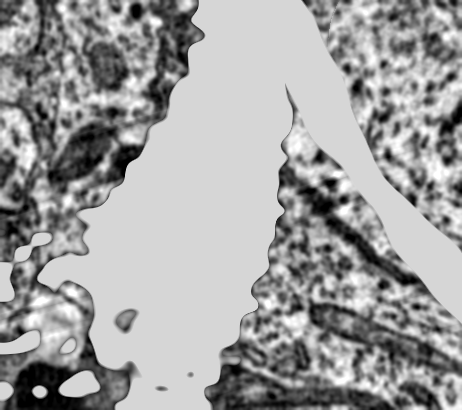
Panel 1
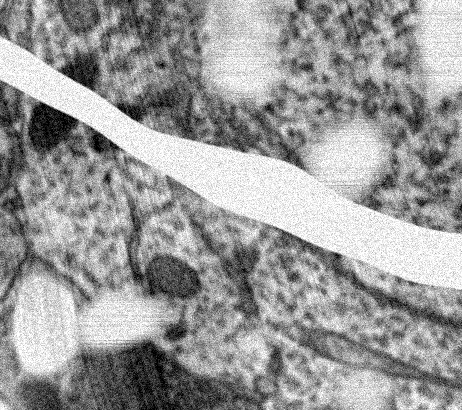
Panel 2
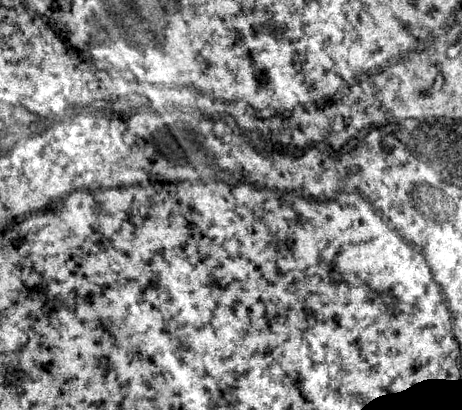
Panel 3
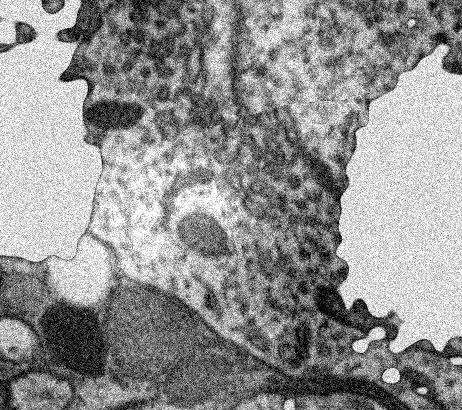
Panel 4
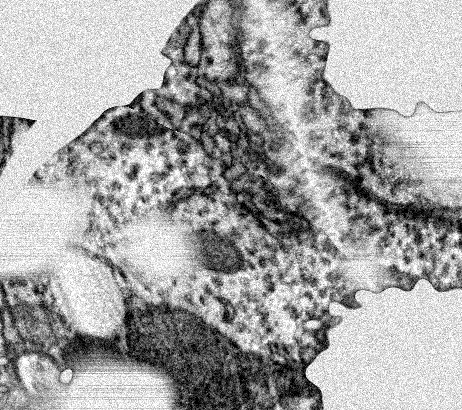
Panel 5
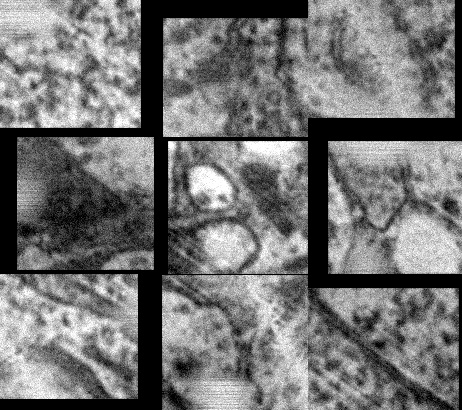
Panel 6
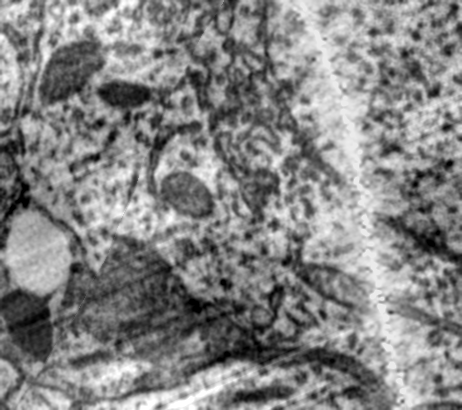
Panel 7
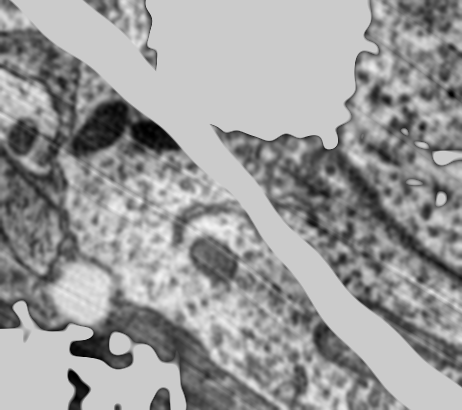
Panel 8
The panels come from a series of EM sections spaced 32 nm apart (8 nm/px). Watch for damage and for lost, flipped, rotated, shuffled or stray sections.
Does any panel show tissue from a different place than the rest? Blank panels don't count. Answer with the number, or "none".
3

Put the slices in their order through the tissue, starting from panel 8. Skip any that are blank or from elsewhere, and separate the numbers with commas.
8, 1, 4, 5, 7, 2, 6

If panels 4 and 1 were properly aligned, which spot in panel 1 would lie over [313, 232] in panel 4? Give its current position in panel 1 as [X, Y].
[302, 255]

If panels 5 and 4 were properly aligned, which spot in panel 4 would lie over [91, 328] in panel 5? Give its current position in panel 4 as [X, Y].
[76, 300]

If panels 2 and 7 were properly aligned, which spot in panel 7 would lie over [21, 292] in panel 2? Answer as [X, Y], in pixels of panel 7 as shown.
[15, 225]

